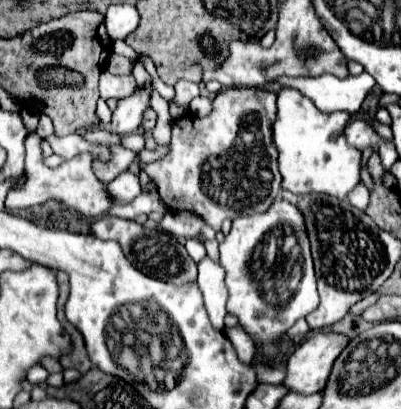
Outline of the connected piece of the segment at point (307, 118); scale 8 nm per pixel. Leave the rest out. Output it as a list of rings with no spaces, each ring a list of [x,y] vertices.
[[[283,86],[277,92],[277,118],[273,122],[273,142],[279,152],[279,172],[283,176],[281,188],[295,196],[329,194],[345,200],[347,194],[361,182],[361,150],[345,140],[345,126],[351,114],[333,112],[323,114],[297,88]]]

